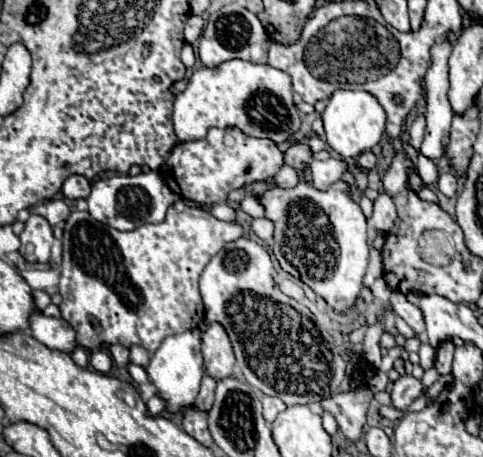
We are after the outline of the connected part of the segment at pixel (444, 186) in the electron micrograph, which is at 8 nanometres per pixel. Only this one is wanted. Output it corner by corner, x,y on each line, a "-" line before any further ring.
451,171
441,173
437,185
439,185
439,191
441,191
443,195
447,195
447,197
453,197
453,195
457,193
457,177
455,177

